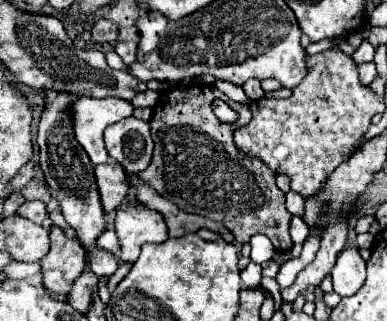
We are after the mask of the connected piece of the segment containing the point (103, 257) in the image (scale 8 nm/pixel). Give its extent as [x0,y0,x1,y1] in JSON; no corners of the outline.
[39,92,117,276]

